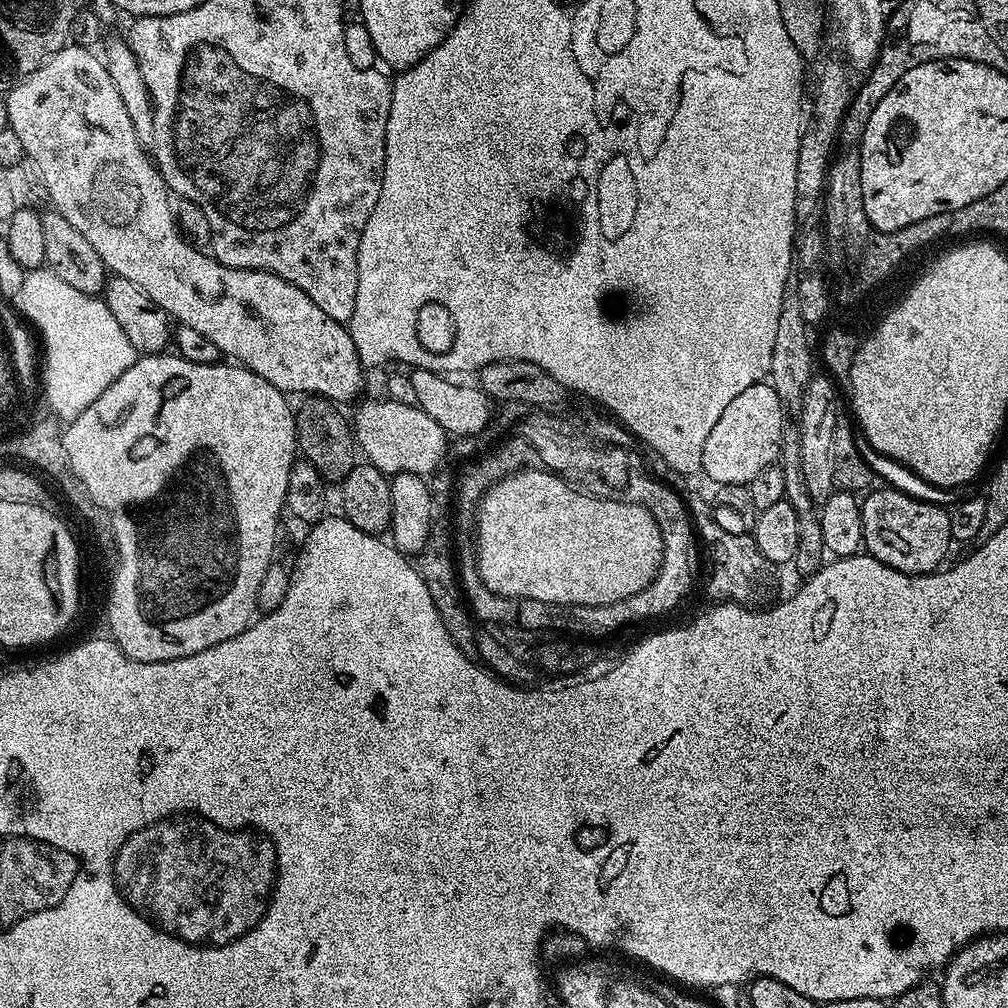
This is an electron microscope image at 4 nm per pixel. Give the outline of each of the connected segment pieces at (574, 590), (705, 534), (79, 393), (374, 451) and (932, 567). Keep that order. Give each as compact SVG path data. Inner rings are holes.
M543 467L523 468L496 481L480 497L474 516L475 532L474 571L494 594L516 602L537 600L602 606L630 598L650 586L658 574L664 550L658 523L643 504L589 494Z
M698 492L687 493L688 511L691 514L699 541L708 548L714 562L708 582L708 592L716 602L729 602L745 606L762 606L769 603L778 588L777 565L766 559L751 533L724 528L713 516L711 501Z
M47 266L25 271L24 281L20 293L14 298L14 304L20 316L36 332L40 331L40 336L44 339L42 384L44 380L44 396L52 407L51 415L57 421L67 422L78 418L78 414L82 414L82 410L86 410L86 406L90 406L90 402L94 402L94 398L102 394L102 390L106 390L106 386L110 386L110 382L118 379L138 358L136 348L130 346L130 338L122 334L122 326L118 326L114 314L110 314L103 299L74 290L74 286L62 282L62 278L58 278L58 274L54 274Z
M383 398L383 400L368 400L354 416L354 435L363 459L374 465L379 472L391 478L399 472L409 472L415 476L431 477L431 472L443 461L446 456L446 433L430 414L426 414L416 405L403 405L401 402Z
M880 486L860 500L860 509L867 555L911 576L937 571L945 563L943 560L948 556L952 536L956 540L977 539L986 522L986 502L980 494L958 501L948 516L946 509L939 508L928 500L907 496L896 488Z

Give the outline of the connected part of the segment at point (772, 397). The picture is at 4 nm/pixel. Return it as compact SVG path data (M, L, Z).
M761 382L746 386L742 394L722 410L714 430L706 438L706 447L702 450L702 472L713 480L713 485L749 484L766 466L781 459L783 434L786 425L786 407L771 383Z

